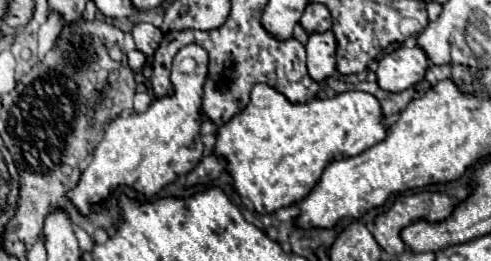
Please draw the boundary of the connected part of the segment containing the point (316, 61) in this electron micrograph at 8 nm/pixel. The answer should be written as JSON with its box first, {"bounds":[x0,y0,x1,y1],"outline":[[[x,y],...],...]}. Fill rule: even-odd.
{"bounds":[305,30,337,82],"outline":[[[331,30],[309,34],[305,48],[307,48],[309,76],[317,82],[329,78],[335,72],[335,50],[337,50],[335,34]]]}

